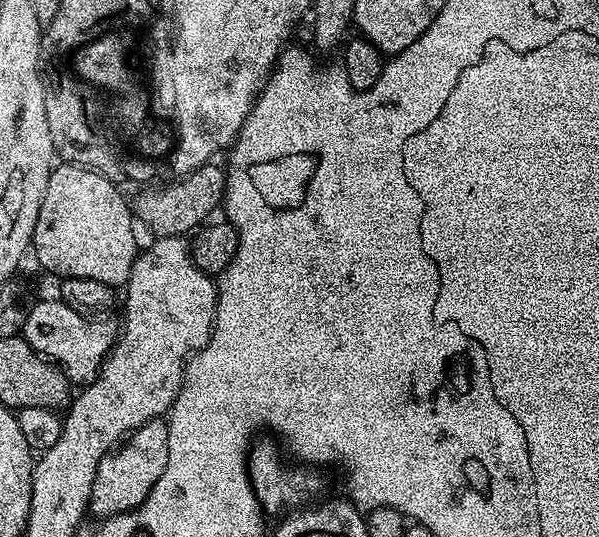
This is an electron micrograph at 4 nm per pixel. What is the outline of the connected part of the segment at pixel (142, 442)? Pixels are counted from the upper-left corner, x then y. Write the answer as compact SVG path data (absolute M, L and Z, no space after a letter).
M154 420L133 431L120 446L106 454L95 472L89 497L89 510L97 513L96 517L101 520L136 511L147 500L151 488L155 488L155 480L163 476L163 468L167 468L167 425L164 421Z

